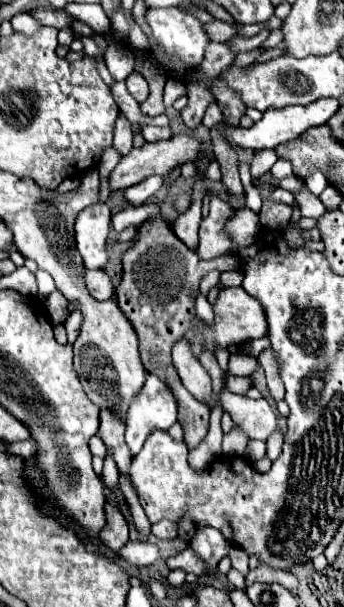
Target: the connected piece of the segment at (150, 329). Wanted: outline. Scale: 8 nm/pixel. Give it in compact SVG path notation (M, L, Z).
M159 214L147 220L149 226L139 228L135 244L123 254L123 278L117 286L117 304L127 320L133 324L139 336L141 362L149 374L165 380L173 392L179 406L179 424L185 432L185 442L193 450L205 438L209 428L209 408L193 398L179 380L179 374L171 362L173 344L183 338L185 330L193 326L195 298L199 292L199 282L209 270L237 270L235 256L221 256L215 260L201 260L193 250L189 250L169 228L169 222Z

